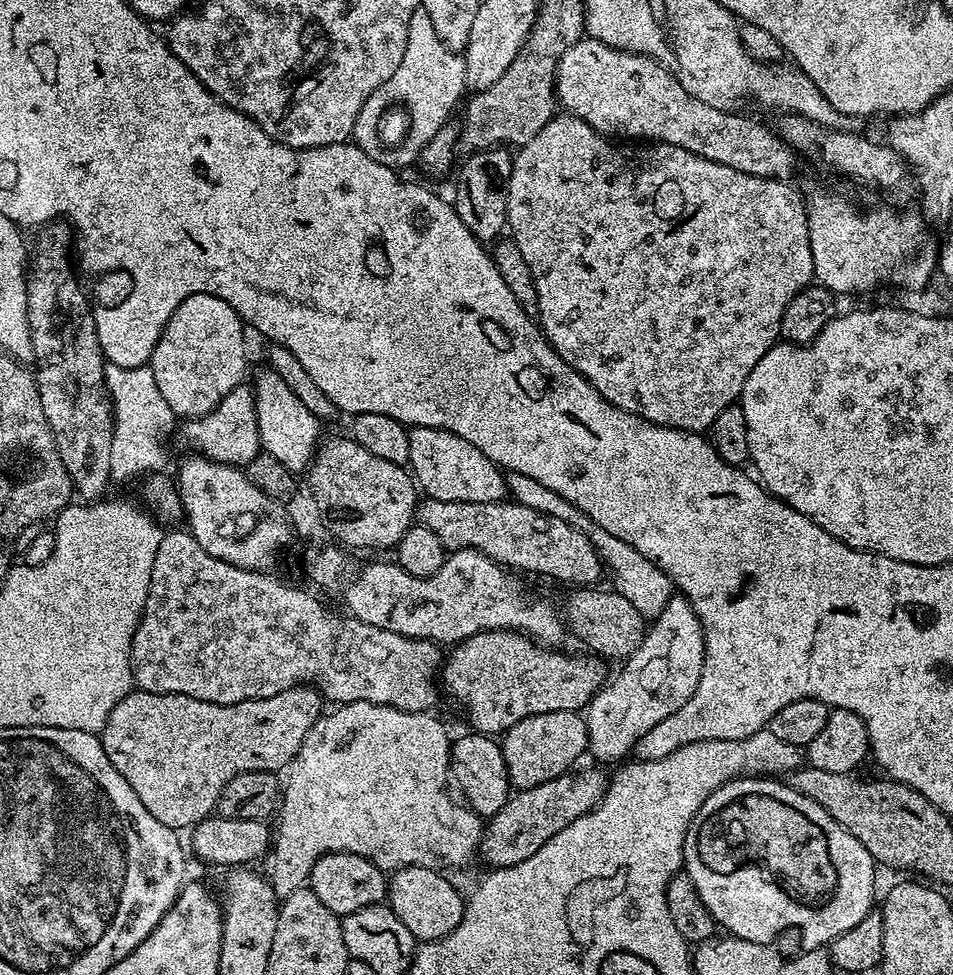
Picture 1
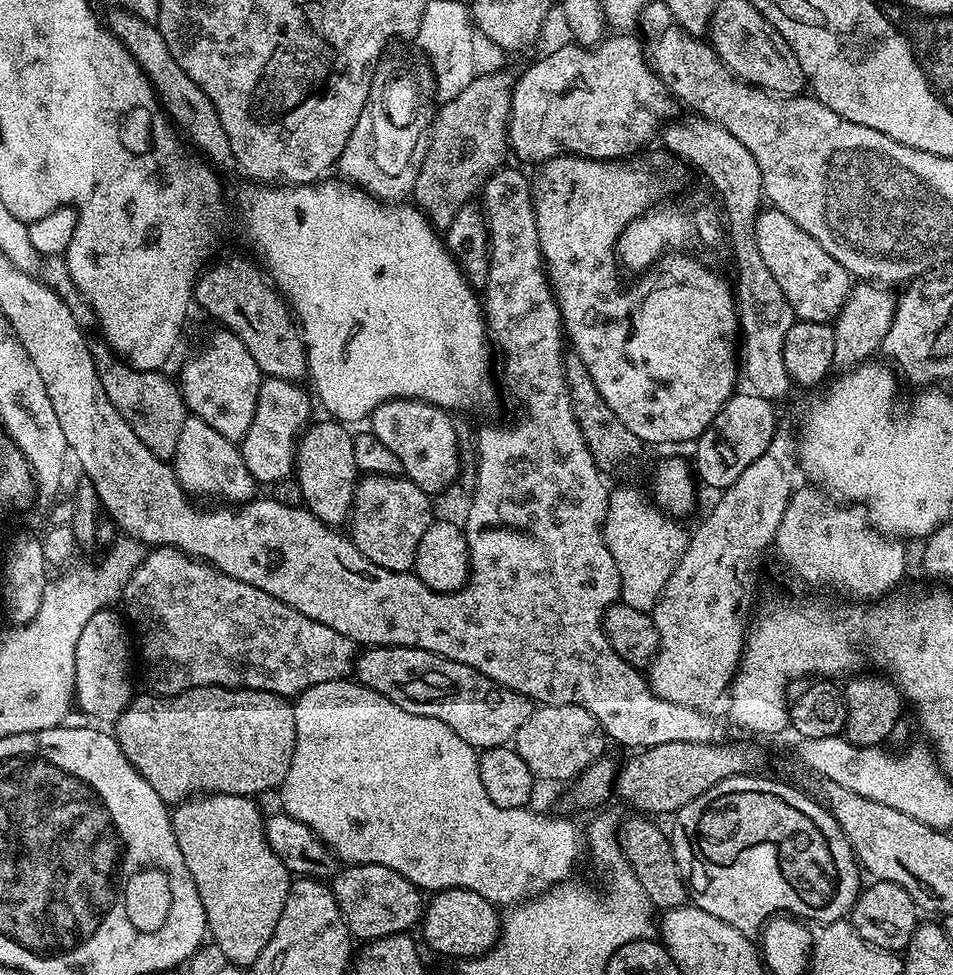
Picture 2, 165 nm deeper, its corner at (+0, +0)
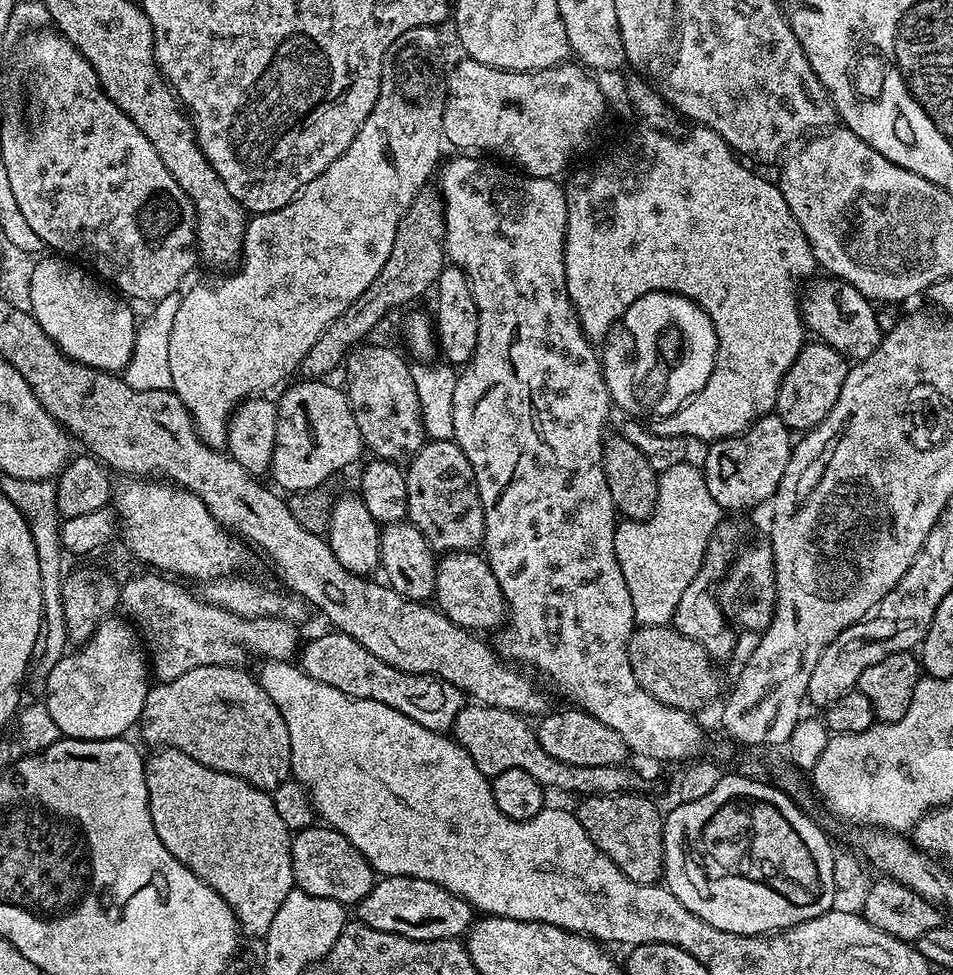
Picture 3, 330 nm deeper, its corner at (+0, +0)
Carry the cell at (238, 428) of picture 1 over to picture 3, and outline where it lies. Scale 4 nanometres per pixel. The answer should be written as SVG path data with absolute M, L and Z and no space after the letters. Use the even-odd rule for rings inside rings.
M300 378L297 381L283 389L285 392L276 404L278 426L270 469L271 483L277 489L285 488L280 490L288 494L327 485L335 472L350 467L360 452L365 451L347 395L323 379Z

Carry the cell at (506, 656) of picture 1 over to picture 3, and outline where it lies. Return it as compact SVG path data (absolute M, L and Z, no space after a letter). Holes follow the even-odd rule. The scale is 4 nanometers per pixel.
M335 630L314 637L305 648L303 645L298 652L298 664L310 678L334 686L334 690L342 690L342 694L351 700L373 699L394 706L394 710L406 714L406 718L414 718L414 722L441 734L451 729L456 715L466 703L466 693L442 677L403 672L394 666L386 666L386 662L374 658L366 646Z

